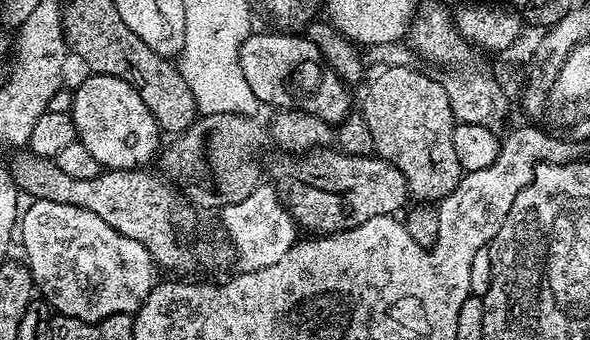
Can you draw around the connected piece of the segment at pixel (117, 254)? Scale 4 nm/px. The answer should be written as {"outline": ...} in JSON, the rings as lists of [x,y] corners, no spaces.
{"outline":[[[103,227],[100,235],[110,243],[102,253],[82,250],[77,253],[79,256],[58,256],[53,260],[44,245],[35,246],[35,256],[28,260],[30,274],[55,313],[95,324],[112,314],[137,313],[148,298],[156,283],[156,263],[150,251],[111,228]]]}

